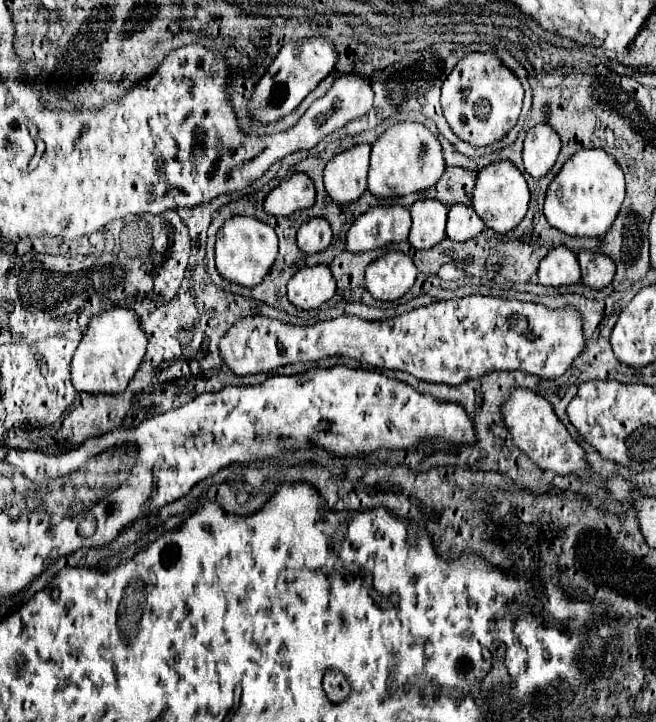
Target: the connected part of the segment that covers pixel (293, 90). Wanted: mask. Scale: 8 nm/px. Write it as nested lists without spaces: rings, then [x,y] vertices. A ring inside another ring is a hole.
[[[313,37],[313,39],[301,39],[297,43],[287,43],[273,59],[273,63],[267,67],[259,83],[255,85],[247,101],[249,115],[261,123],[273,123],[289,115],[293,109],[299,107],[299,103],[309,95],[309,91],[313,91],[319,85],[319,81],[331,73],[335,63],[337,63],[337,51],[327,39]]]

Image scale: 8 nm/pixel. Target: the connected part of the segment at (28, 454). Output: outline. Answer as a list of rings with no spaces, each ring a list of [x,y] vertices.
[[[17,451],[17,467],[27,479],[37,481],[37,467],[45,467],[45,455],[41,451]]]

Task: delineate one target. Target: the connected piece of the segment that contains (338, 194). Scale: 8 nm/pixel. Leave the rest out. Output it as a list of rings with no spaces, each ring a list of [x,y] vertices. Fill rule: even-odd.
[[[355,145],[325,165],[325,191],[335,203],[353,203],[367,189],[371,145]]]

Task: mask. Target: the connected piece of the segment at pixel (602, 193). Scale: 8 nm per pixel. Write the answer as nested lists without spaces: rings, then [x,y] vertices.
[[[603,149],[577,151],[557,177],[551,181],[545,197],[545,217],[551,227],[579,237],[601,239],[613,225],[625,199],[625,175],[619,163]]]

